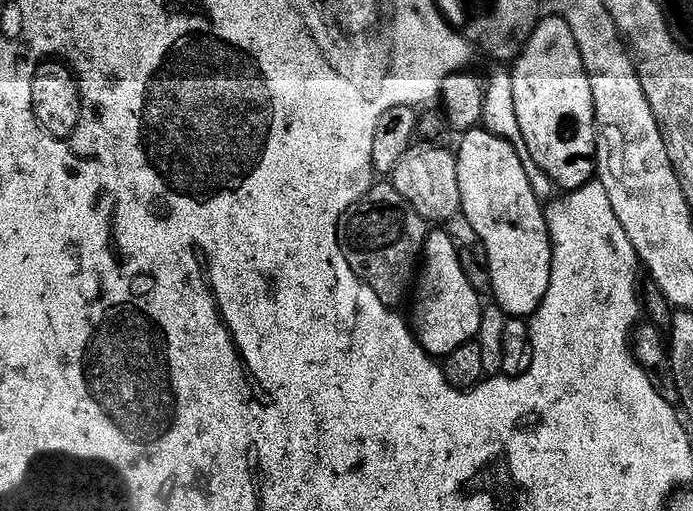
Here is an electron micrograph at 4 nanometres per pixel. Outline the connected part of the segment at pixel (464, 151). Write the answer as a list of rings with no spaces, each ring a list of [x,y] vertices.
[[[483,126],[471,128],[459,140],[460,149],[456,148],[454,153],[462,216],[468,219],[469,226],[484,243],[484,252],[488,255],[488,276],[492,279],[492,292],[496,295],[495,307],[500,308],[508,318],[531,318],[540,308],[542,298],[550,286],[552,273],[552,244],[545,209],[530,186],[530,178],[526,178],[526,170],[522,170],[522,161],[513,144],[506,142],[501,136],[495,136]]]

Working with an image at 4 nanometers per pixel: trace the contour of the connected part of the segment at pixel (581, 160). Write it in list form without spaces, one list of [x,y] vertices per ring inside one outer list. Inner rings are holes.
[[[519,108],[518,126],[522,130],[522,138],[526,138],[526,146],[530,146],[530,154],[534,162],[560,190],[580,188],[593,179],[596,171],[596,128],[588,128],[588,124],[568,124],[564,120],[564,128],[560,128],[560,136],[556,136],[556,112],[548,108],[548,112],[528,112],[528,108]],[[568,132],[568,136],[564,136]]]

